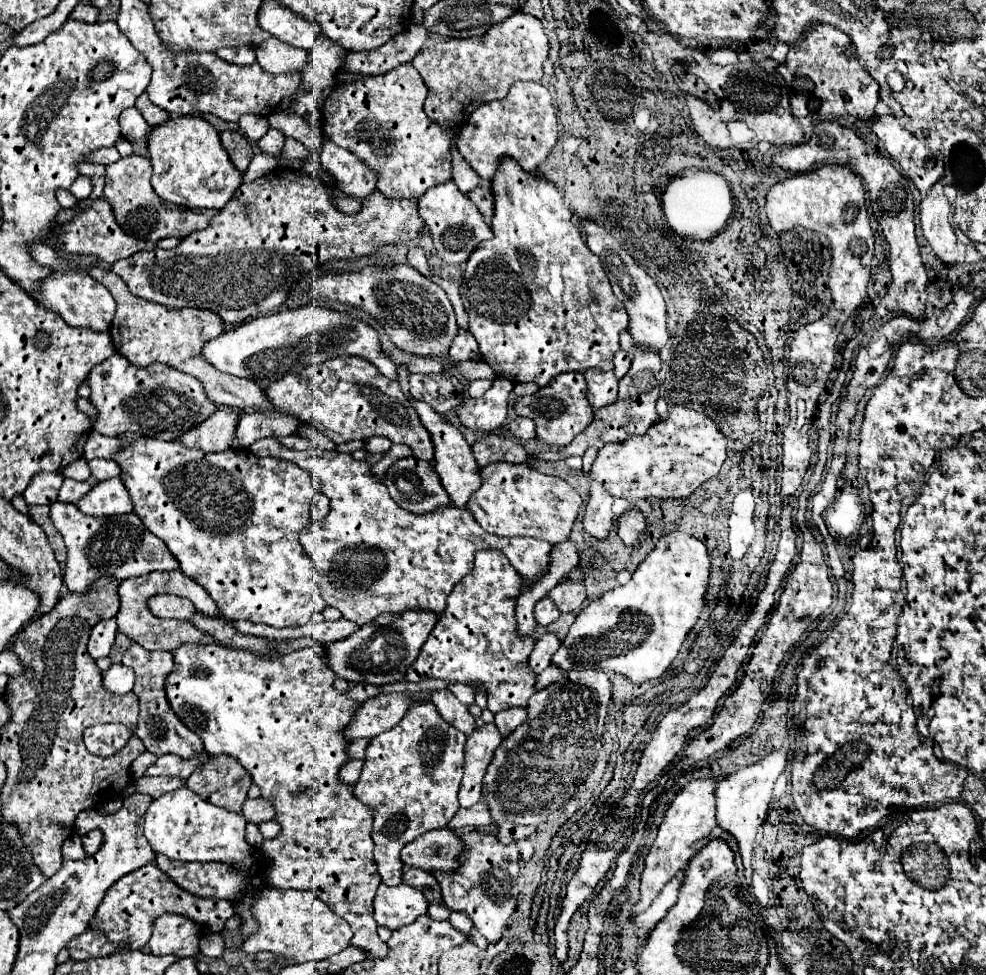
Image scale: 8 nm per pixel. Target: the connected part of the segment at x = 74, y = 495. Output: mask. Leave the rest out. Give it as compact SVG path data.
M64 479L62 487L60 487L58 499L66 501L66 503L76 503L82 497L82 493L88 493L90 487L92 487L90 481L80 483L80 481L74 481L74 479Z

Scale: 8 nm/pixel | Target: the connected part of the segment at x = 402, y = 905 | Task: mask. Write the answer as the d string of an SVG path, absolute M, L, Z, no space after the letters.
M382 883L374 897L374 919L380 927L390 931L416 921L426 909L428 903L424 901L424 895L410 885L388 887Z

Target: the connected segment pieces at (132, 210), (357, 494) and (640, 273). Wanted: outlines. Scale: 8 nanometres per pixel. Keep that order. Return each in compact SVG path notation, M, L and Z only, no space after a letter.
M140 155L124 157L106 167L104 199L110 203L116 223L130 237L142 239L146 243L150 241L152 245L156 245L160 239L166 239L166 237L184 239L194 231L202 231L208 227L212 215L218 213L216 209L186 209L160 199L150 185L150 161Z
M274 437L264 439L264 441L256 441L256 445L252 445L250 451L252 451L254 455L258 455L258 457L274 457L274 459L292 461L292 463L300 465L302 469L310 471L312 475L320 477L320 481L322 481L322 493L330 499L330 513L326 515L326 519L322 519L322 521L312 523L310 527L306 527L306 529L300 533L300 543L302 543L304 551L312 557L314 567L318 569L318 573L322 573L322 583L320 583L322 599L324 599L330 607L338 609L338 611L342 613L342 617L348 619L348 621L354 621L354 623L358 623L358 625L364 625L364 623L376 619L376 617L382 615L382 613L394 613L394 615L400 615L400 613L414 611L414 609L434 611L436 615L442 615L444 609L446 609L446 599L448 599L448 595L452 593L454 585L456 585L464 575L468 575L468 573L472 571L474 553L480 551L480 549L488 549L488 547L492 547L492 549L500 549L500 551L508 557L510 564L516 569L516 571L518 571L518 573L520 573L520 575L524 575L524 577L536 577L536 575L546 575L546 573L548 573L548 553L550 553L552 545L548 545L546 541L538 541L538 539L530 539L530 537L496 537L496 535L488 535L488 533L484 533L484 529L474 521L474 517L472 517L472 513L470 513L468 509L458 509L458 507L454 507L452 503L442 505L442 507L438 507L436 511L432 511L432 513L424 513L424 515L408 513L408 511L404 511L402 507L398 507L398 505L392 501L392 497L388 495L388 489L386 489L386 485L384 485L384 479L380 479L380 477L372 471L372 465L366 463L366 461L358 461L358 459L354 459L354 457L348 455L348 453L338 453L338 451L330 451L330 453L326 453L326 451L318 451L318 449L314 449L314 447L306 449L306 451L294 451L294 449L288 449L288 447L280 445Z
M584 223L584 233L586 233L586 245L588 249L600 257L604 271L610 279L612 291L614 295L622 295L622 303L630 315L630 327L628 333L634 339L634 345L640 349L650 349L650 351L660 351L670 335L668 335L668 327L666 327L666 303L664 297L658 289L658 285L654 283L654 279L632 259L632 255L616 241L616 237L612 237L608 231L604 231L602 227L598 227L596 223Z

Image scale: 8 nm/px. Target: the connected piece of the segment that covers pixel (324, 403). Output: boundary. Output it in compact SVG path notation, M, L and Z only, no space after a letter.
M340 355L320 365L308 365L298 375L274 381L266 389L266 395L278 411L288 413L302 423L314 425L338 445L352 439L366 441L372 435L386 435L394 443L408 445L414 457L424 461L434 459L432 439L422 427L410 399L400 391L398 383L388 381L370 361L364 361L362 357Z

